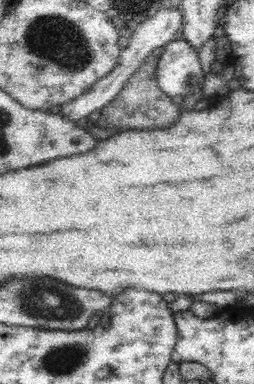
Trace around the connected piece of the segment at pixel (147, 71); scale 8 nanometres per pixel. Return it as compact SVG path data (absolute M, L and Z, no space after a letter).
M162 47L154 49L146 57L146 61L138 67L138 71L135 71L130 79L127 79L120 94L101 110L101 118L96 122L98 127L116 130L121 128L126 128L126 130L164 129L164 127L170 127L172 123L178 121L178 117L182 113L180 105L165 95L156 81L156 67L162 52Z

